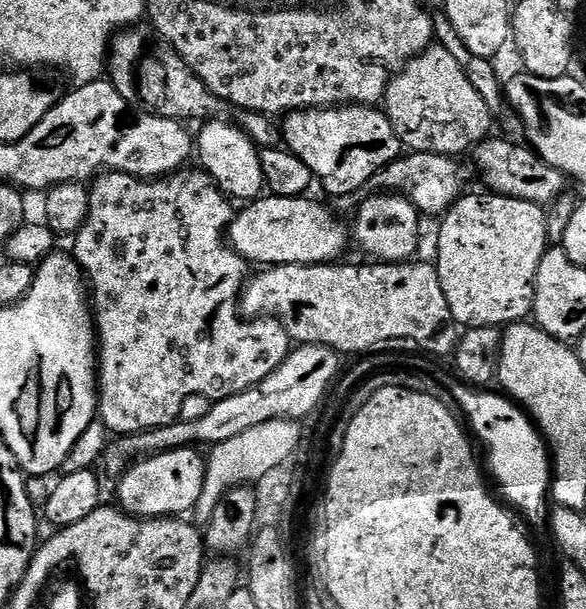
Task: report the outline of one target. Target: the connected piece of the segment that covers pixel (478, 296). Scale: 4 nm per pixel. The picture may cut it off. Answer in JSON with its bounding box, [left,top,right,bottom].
[437,194,548,329]

